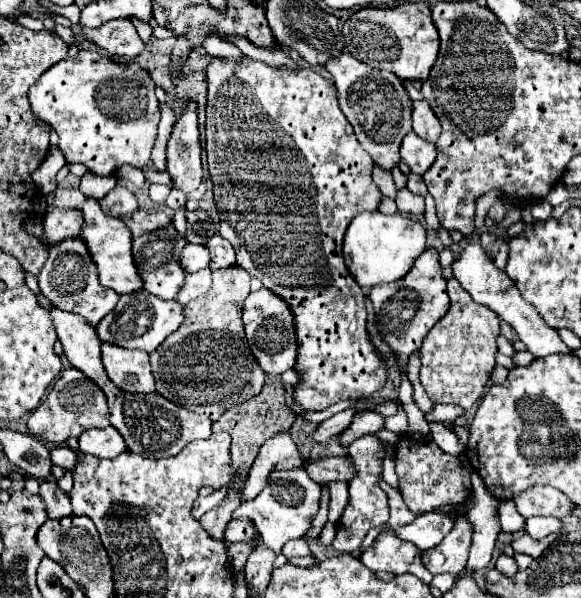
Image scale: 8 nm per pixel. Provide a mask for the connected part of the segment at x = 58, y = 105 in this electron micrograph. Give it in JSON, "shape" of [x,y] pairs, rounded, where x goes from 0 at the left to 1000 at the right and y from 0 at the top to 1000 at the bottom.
{"shape":[[[138,84],[131,97],[114,97],[83,114],[52,147],[48,161],[55,187],[100,221],[100,247],[114,271],[138,271],[151,281],[151,288],[169,294],[193,294],[210,274],[248,281],[258,271],[275,204],[275,181],[265,157],[265,137],[241,107],[207,107],[172,87]]]}

